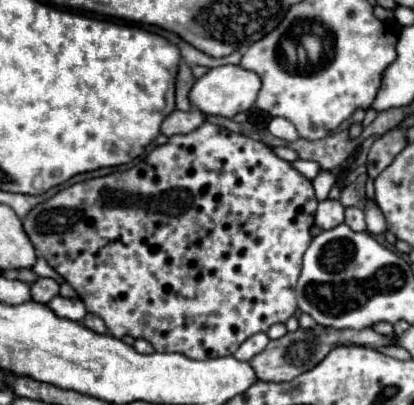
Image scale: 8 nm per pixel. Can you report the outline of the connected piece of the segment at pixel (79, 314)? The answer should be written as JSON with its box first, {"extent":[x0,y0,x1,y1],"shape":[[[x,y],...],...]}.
{"extent":[47,297,87,323],"shape":[[[55,297],[47,303],[59,317],[63,319],[69,319],[69,321],[75,321],[75,323],[81,323],[83,317],[87,315],[87,309],[83,305],[83,301],[79,299],[65,299],[65,297]]]}

